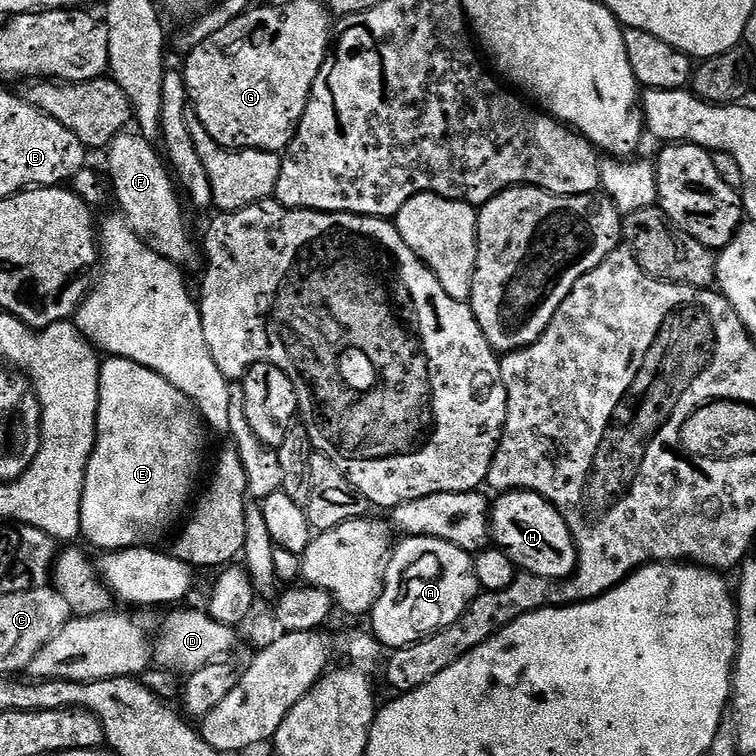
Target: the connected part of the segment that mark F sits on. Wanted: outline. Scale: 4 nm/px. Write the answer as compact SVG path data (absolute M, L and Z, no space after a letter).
M125 130L113 138L106 149L106 155L106 176L110 181L111 195L120 203L119 213L128 220L134 234L150 250L156 251L180 269L199 269L202 264L201 245L192 241L192 232L188 229L187 218L184 217L185 205L182 203L181 193L157 145L140 135L139 131Z

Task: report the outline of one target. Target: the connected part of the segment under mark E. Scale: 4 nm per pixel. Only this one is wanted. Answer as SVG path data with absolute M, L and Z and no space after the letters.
M126 358L105 359L100 365L96 445L88 463L82 496L83 539L88 539L96 548L105 548L103 551L108 554L121 548L159 545L159 540L172 527L175 529L189 511L192 487L200 476L200 463L204 460L204 432L205 425L191 398L166 378Z

